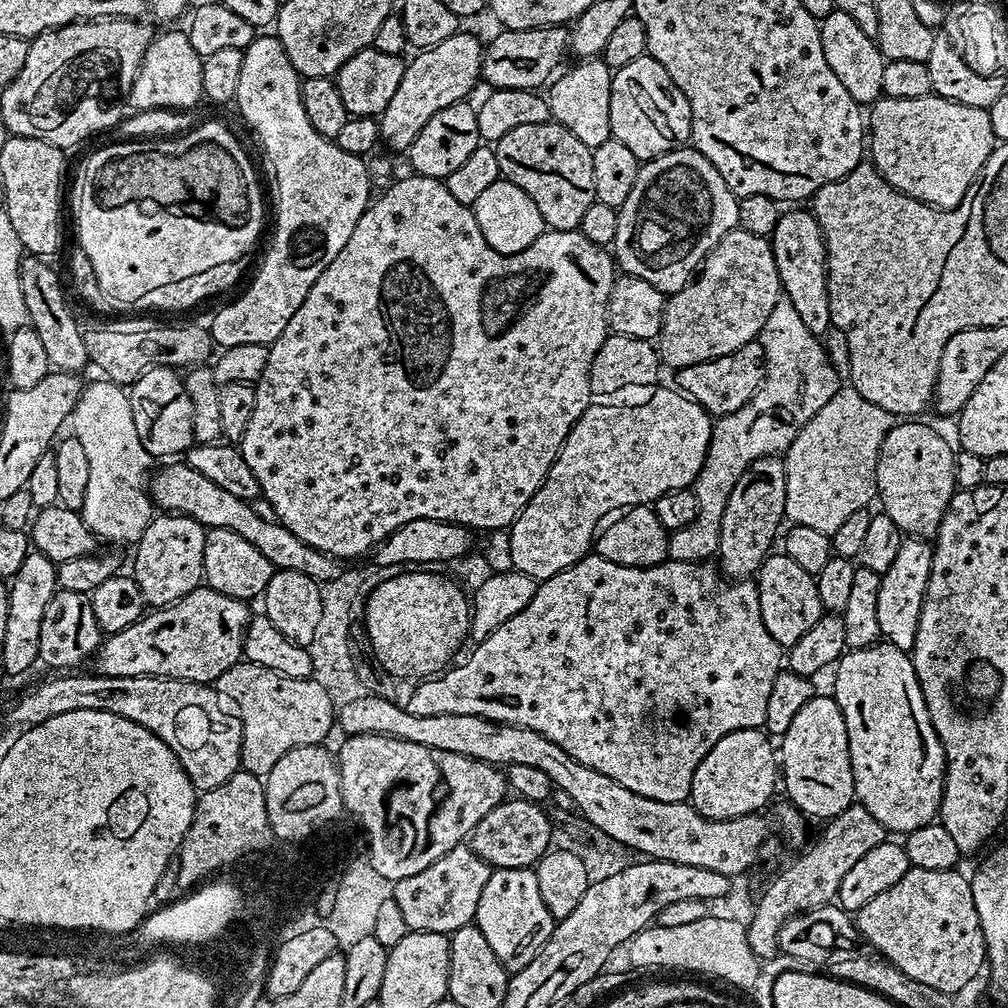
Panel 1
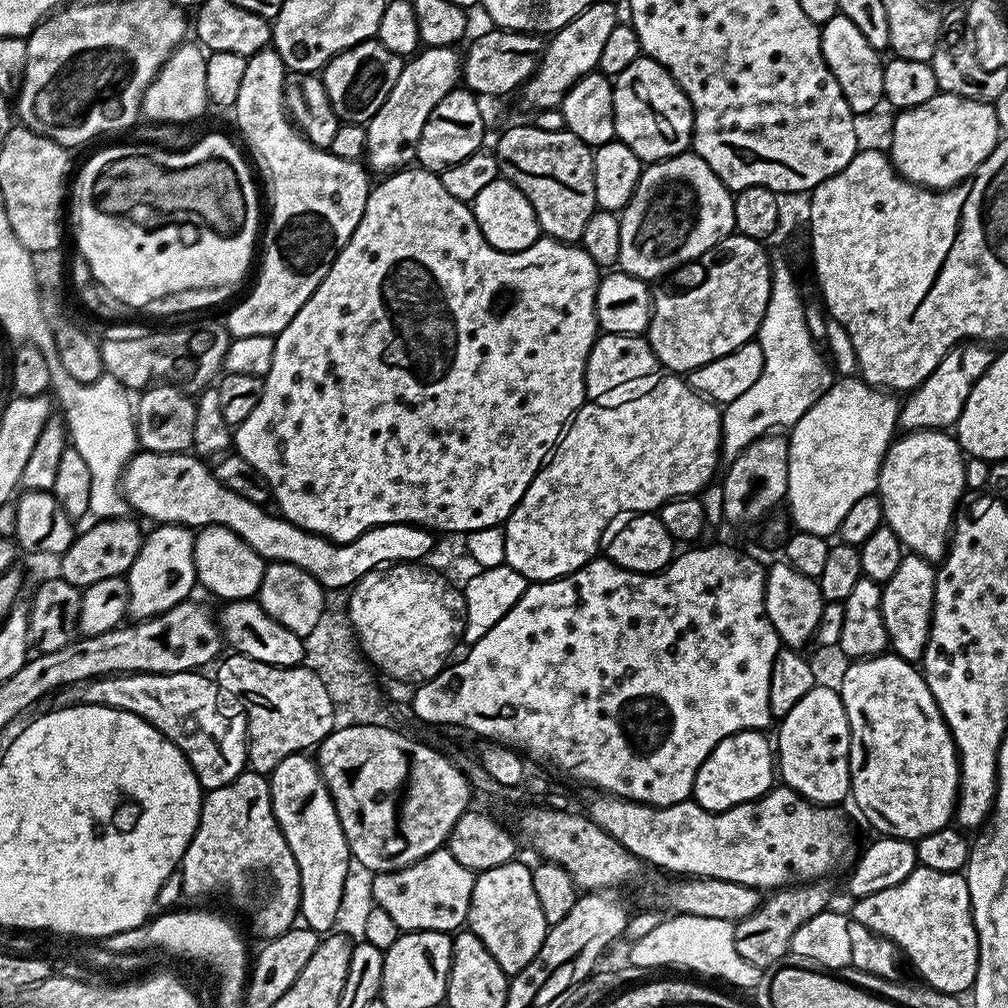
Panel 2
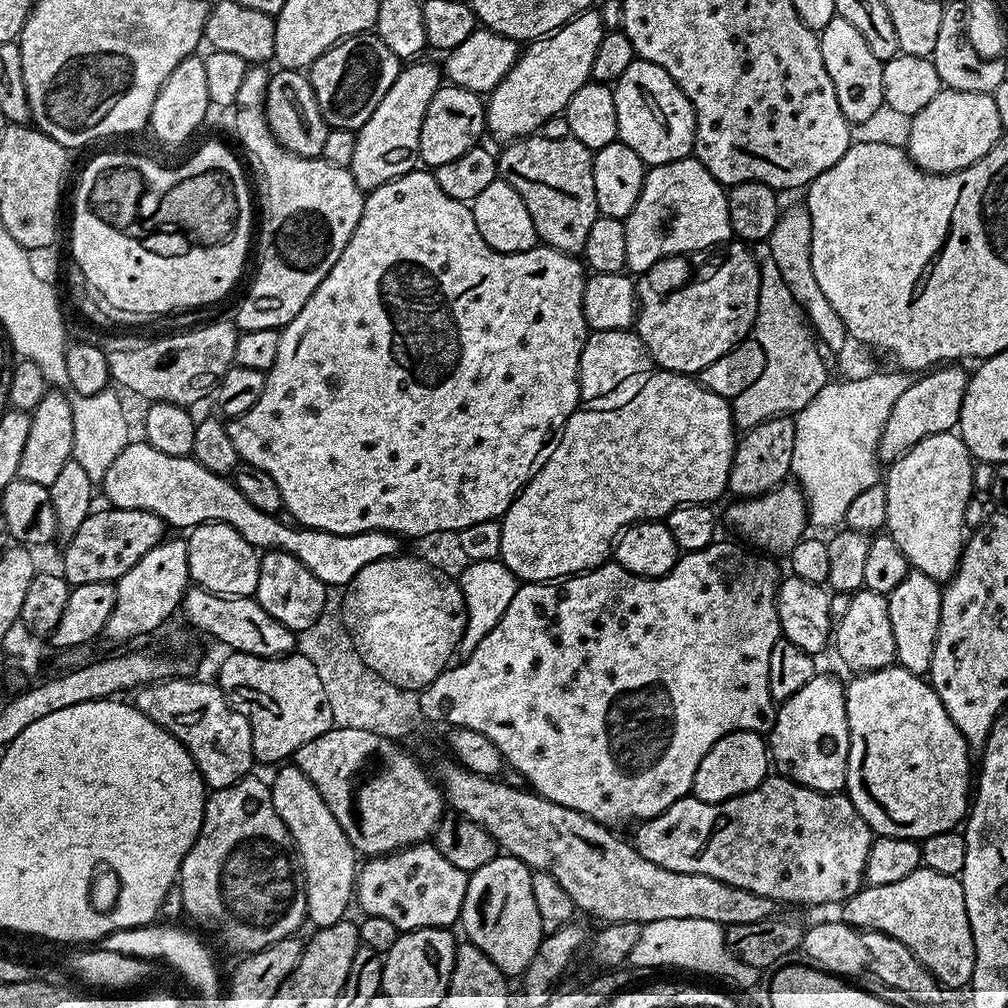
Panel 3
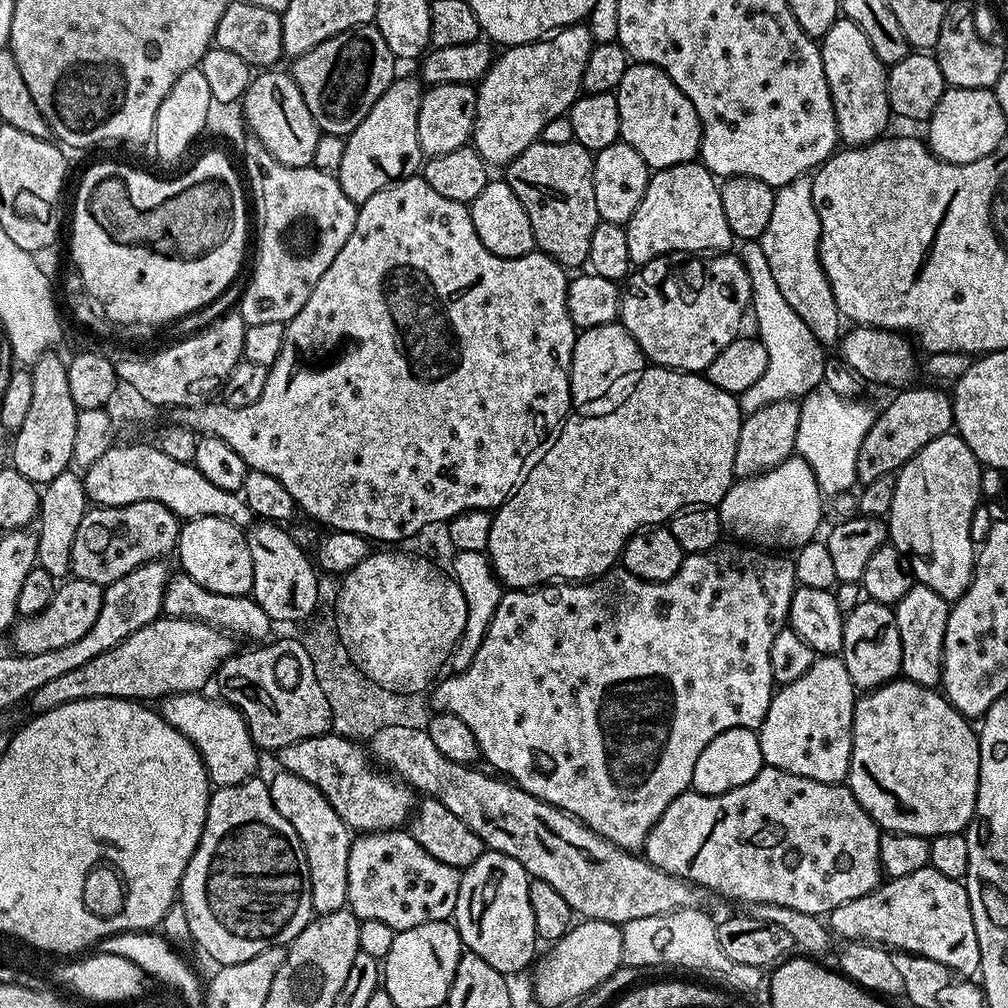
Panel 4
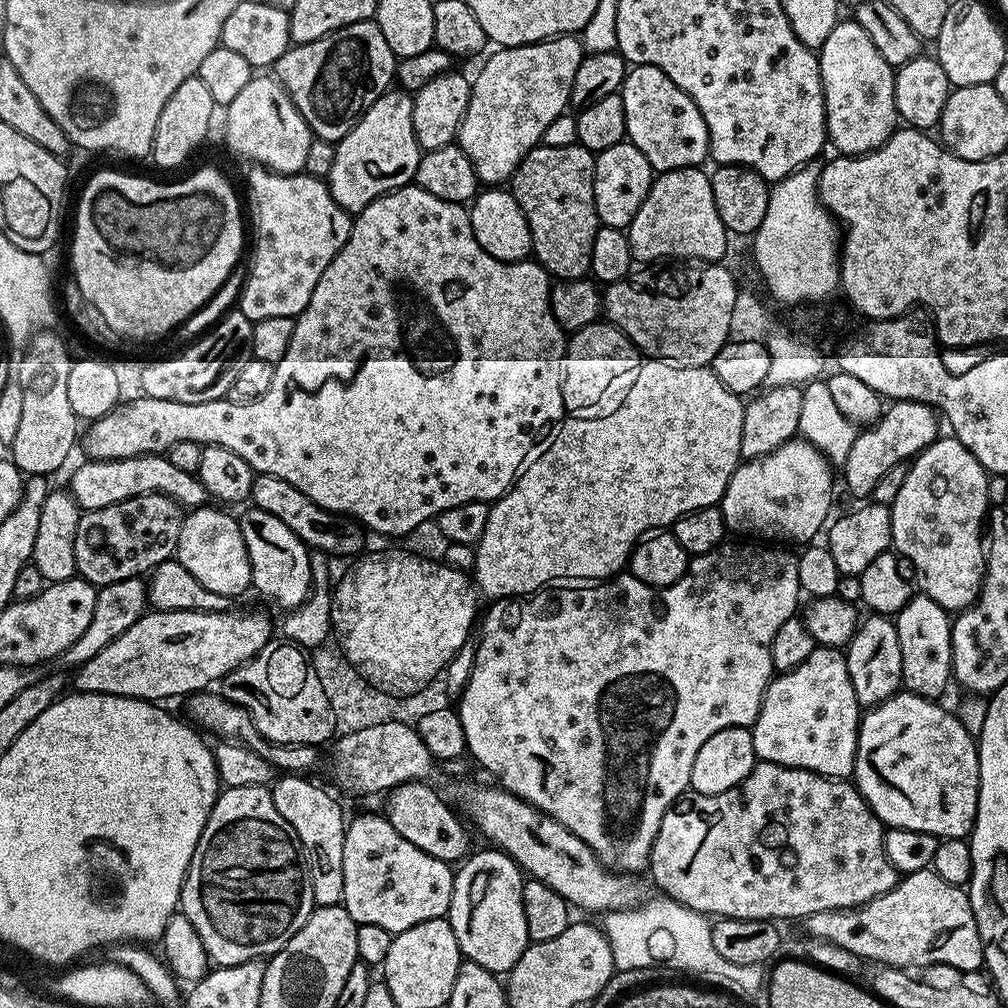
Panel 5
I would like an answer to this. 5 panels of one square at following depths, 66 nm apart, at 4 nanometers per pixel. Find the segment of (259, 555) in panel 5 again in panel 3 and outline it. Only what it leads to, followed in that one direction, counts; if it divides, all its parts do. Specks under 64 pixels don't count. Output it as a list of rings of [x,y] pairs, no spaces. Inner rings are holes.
[[[268,550],[260,557],[260,573],[254,599],[260,603],[262,610],[270,614],[282,626],[297,634],[305,632],[318,618],[324,609],[324,603],[330,599],[329,589],[298,558],[285,552]]]

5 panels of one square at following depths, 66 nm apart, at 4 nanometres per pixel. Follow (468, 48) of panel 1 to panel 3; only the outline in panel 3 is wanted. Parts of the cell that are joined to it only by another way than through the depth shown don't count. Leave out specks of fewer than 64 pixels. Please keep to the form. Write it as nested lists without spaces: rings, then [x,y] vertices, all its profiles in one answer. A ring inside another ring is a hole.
[[[412,62],[401,67],[394,86],[386,90],[386,98],[378,102],[374,114],[356,132],[354,158],[350,169],[354,182],[362,190],[371,190],[413,171],[420,160],[420,135],[422,118],[430,98],[442,87],[442,72],[432,64]]]

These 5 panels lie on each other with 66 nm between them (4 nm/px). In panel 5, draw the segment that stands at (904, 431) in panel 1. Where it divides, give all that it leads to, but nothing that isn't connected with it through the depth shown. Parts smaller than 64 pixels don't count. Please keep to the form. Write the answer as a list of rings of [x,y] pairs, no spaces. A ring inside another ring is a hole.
[[[937,438],[908,464],[908,473],[898,496],[891,504],[892,510],[892,548],[903,559],[912,563],[916,571],[914,584],[923,595],[934,598],[950,614],[959,614],[976,602],[976,596],[984,585],[984,561],[986,544],[980,541],[980,527],[984,515],[990,511],[988,502],[989,473],[955,438]]]

